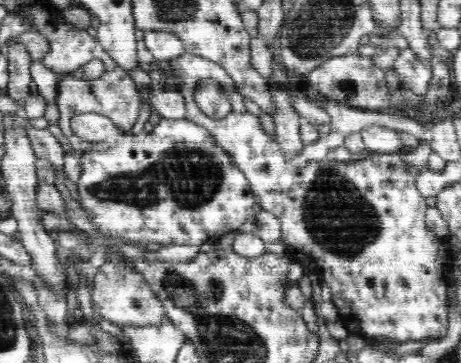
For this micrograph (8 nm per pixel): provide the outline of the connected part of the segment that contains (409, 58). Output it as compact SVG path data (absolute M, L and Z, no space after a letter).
M401 49L394 62L394 70L403 83L403 87L411 90L416 96L424 96L430 88L433 76L433 65L431 62L421 62L416 54L406 49Z

